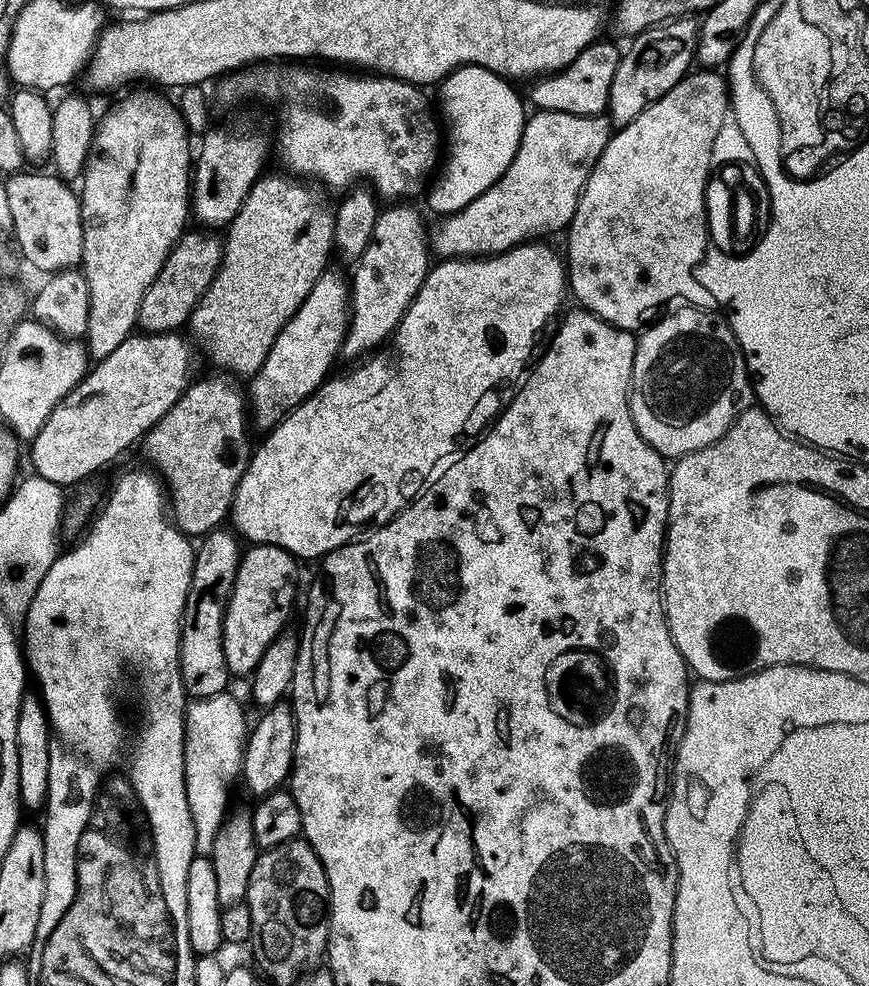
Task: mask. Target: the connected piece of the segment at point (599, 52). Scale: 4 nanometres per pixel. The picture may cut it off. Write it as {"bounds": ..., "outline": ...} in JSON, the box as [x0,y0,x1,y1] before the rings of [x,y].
{"bounds":[532,42,621,116],"outline":[[[597,42],[584,48],[578,58],[561,72],[553,72],[537,79],[532,88],[532,100],[537,109],[546,112],[565,112],[579,116],[598,116],[607,109],[610,98],[610,82],[614,82],[614,70],[618,70],[621,49],[612,44]]]}

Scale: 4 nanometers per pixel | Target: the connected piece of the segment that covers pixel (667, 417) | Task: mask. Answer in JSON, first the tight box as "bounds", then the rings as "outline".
{"bounds":[628,308,754,458],"outline":[[[677,308],[680,308],[677,312],[662,317],[657,324],[650,325],[648,329],[645,327],[639,333],[632,363],[632,386],[628,393],[628,405],[638,434],[642,434],[644,441],[665,458],[679,458],[710,446],[754,404],[750,373],[744,365],[740,343],[736,341],[727,319],[706,308]]]}

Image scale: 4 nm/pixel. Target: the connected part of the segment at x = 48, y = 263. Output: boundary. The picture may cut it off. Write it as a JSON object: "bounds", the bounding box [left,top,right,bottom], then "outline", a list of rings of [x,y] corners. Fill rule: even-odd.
{"bounds":[6,170,84,274],"outline":[[[27,170],[11,173],[6,179],[6,194],[9,198],[10,216],[13,218],[12,232],[19,245],[21,257],[25,263],[51,274],[75,267],[81,263],[84,253],[84,231],[81,224],[81,206],[79,195],[61,177],[51,174],[30,174]]]}

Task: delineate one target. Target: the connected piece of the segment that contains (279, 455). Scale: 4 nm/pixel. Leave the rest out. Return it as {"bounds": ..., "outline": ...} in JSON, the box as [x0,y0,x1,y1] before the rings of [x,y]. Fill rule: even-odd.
{"bounds":[231,242,566,561],"outline":[[[548,242],[517,244],[515,248],[495,253],[487,258],[444,258],[436,262],[440,264],[433,263],[429,267],[424,284],[410,302],[402,322],[392,333],[390,342],[385,343],[379,350],[365,355],[357,363],[361,363],[357,368],[352,368],[341,376],[333,375],[325,380],[317,388],[315,396],[303,400],[293,412],[288,413],[275,428],[265,435],[268,437],[257,448],[255,445],[248,462],[248,469],[242,474],[232,499],[231,527],[245,541],[248,539],[248,542],[258,544],[273,544],[301,561],[316,559],[319,561],[329,552],[341,548],[343,544],[351,544],[369,527],[367,524],[371,520],[387,522],[393,520],[402,509],[407,508],[427,485],[433,484],[444,470],[452,465],[453,458],[461,455],[507,408],[517,388],[525,379],[530,368],[530,361],[533,359],[532,347],[536,344],[536,335],[543,330],[544,323],[559,310],[560,303],[564,300],[564,292],[566,296],[565,261],[561,253],[559,256],[550,245],[544,243]],[[472,272],[480,272],[480,288],[444,288],[444,284],[452,284],[455,280],[470,279]]]}

